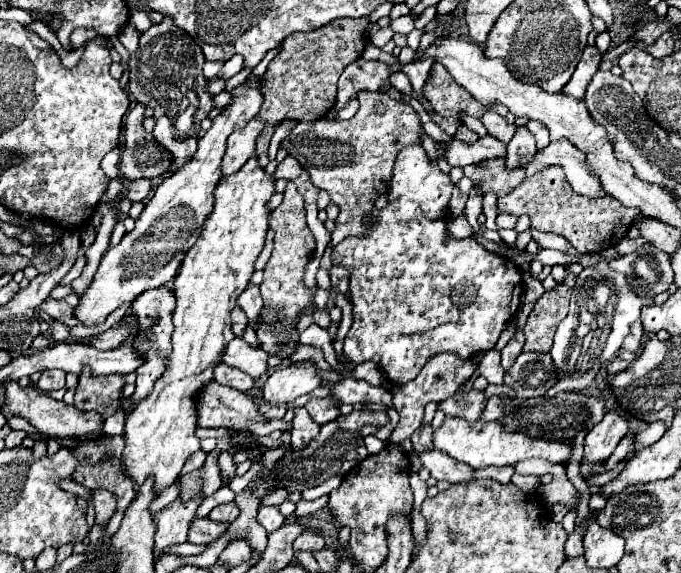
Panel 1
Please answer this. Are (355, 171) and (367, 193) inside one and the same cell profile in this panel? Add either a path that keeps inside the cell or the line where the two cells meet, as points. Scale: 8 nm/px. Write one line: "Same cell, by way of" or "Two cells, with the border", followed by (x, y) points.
Same cell, by way of (361, 190)

